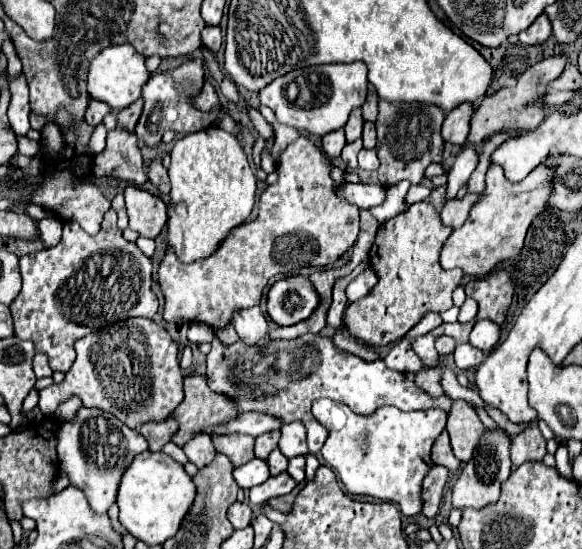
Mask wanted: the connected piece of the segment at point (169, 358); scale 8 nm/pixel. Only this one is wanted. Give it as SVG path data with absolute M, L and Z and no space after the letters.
M128 318L120 320L108 328L102 328L94 334L88 334L74 344L76 360L72 368L66 372L64 380L60 384L52 384L44 390L40 390L40 410L44 414L54 414L60 402L70 398L72 394L82 400L88 408L100 408L104 412L112 412L116 418L120 418L128 428L138 430L138 426L146 422L160 422L166 416L174 412L174 408L184 398L182 392L182 370L178 366L178 342L170 338L166 328L150 318Z

